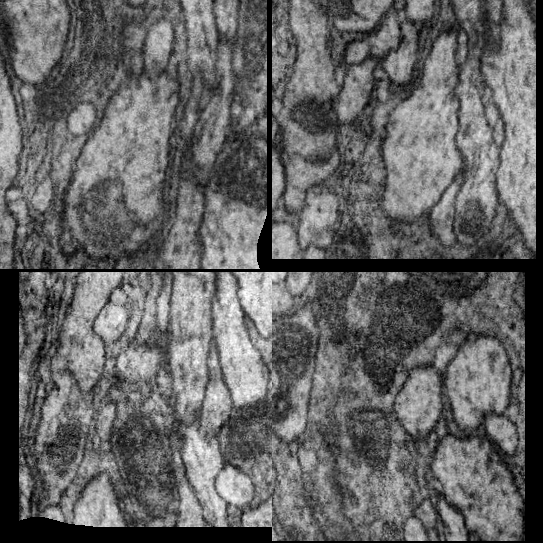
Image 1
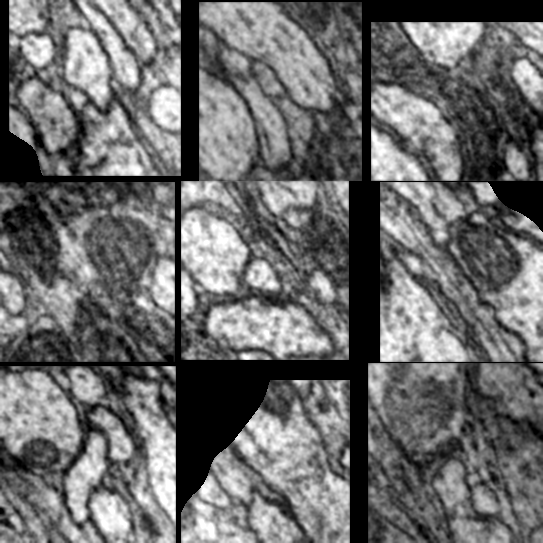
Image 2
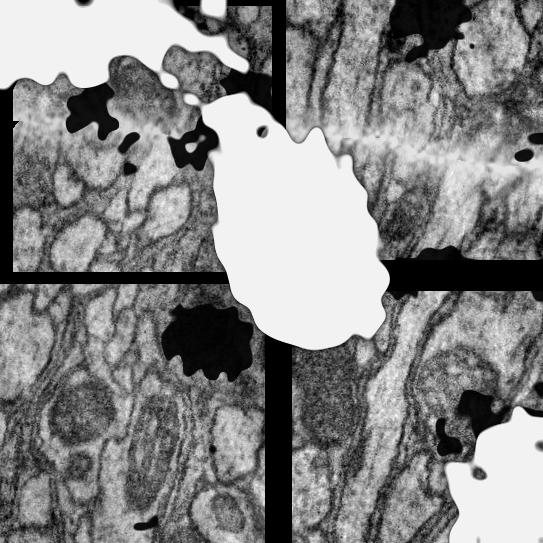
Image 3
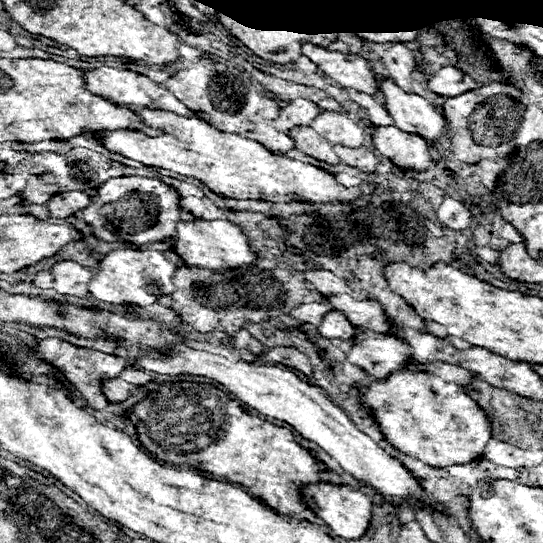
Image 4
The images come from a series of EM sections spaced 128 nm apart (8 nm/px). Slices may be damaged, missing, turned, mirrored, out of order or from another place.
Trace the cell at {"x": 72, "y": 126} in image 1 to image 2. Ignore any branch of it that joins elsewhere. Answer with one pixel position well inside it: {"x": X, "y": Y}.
{"x": 517, "y": 163}

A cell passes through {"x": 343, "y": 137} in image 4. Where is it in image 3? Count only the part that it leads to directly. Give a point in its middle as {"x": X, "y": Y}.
{"x": 99, "y": 321}

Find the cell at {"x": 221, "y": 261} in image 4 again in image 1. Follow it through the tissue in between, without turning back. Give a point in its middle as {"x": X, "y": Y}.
{"x": 419, "y": 405}

